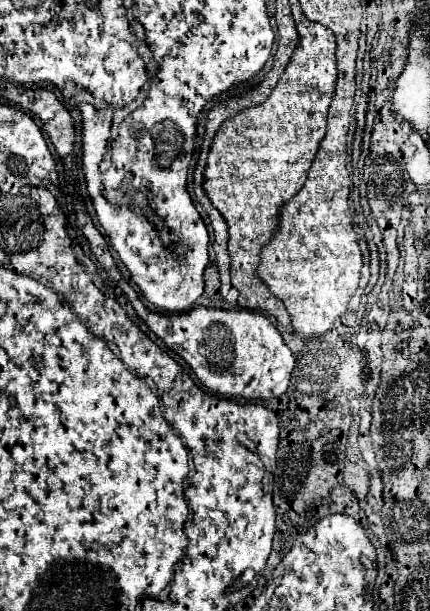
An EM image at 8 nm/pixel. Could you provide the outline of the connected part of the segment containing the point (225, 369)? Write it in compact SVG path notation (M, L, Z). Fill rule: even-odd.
M118 282L118 287L128 296L132 302L134 310L138 316L148 324L148 328L176 354L180 354L188 366L194 370L198 380L216 396L224 398L246 398L246 400L268 400L268 398L280 398L290 384L290 374L294 368L294 356L290 348L284 344L280 332L276 326L262 314L254 310L218 310L210 306L194 306L186 314L162 314L162 312L152 312L148 310L140 294L132 288L127 282Z

